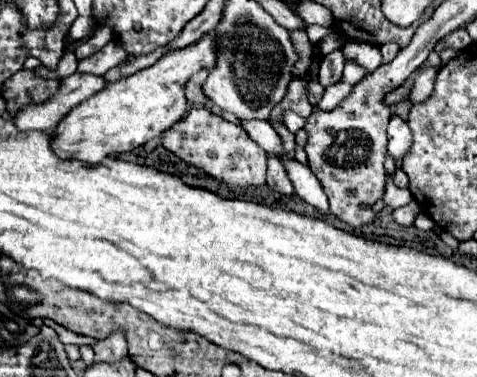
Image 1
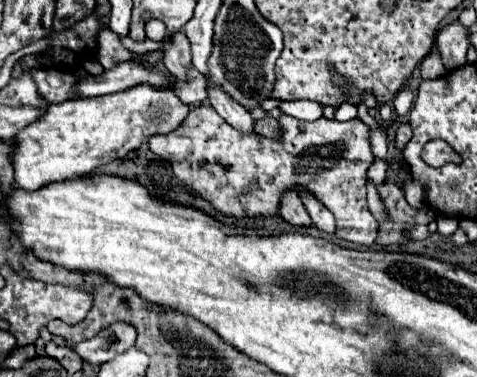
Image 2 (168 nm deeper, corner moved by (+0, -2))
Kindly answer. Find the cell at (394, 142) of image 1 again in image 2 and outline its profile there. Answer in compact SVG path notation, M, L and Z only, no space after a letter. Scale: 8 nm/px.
M408 86L398 92L398 96L396 96L396 100L394 100L394 106L398 108L398 114L400 114L400 116L408 114L408 110L410 110L410 106L412 106L412 100L414 100L414 92L412 92Z

